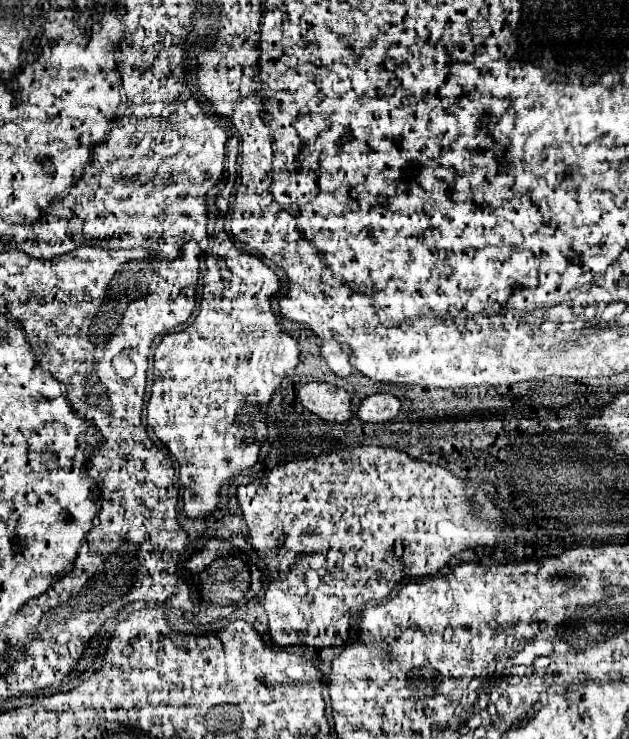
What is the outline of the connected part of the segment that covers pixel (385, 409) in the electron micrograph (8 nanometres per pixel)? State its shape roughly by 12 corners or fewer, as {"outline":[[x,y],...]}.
{"outline":[[374,393],[360,401],[356,415],[368,423],[392,419],[400,399]]}

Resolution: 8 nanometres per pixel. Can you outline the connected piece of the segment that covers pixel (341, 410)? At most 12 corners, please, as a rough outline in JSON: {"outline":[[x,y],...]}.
{"outline":[[306,383],[302,405],[326,421],[348,421],[350,395],[330,383]]}

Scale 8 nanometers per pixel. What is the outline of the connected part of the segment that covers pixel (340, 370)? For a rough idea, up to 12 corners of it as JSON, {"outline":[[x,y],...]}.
{"outline":[[336,341],[322,345],[322,357],[330,371],[348,377],[350,349]]}

